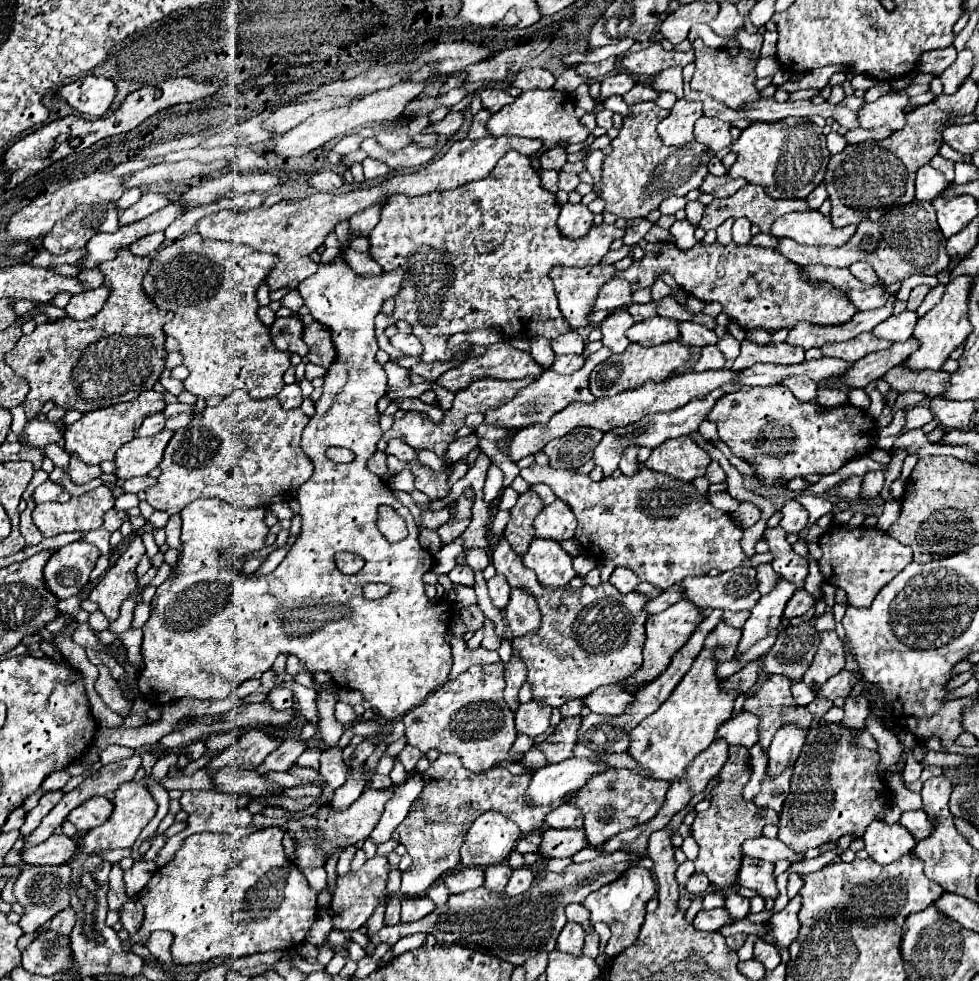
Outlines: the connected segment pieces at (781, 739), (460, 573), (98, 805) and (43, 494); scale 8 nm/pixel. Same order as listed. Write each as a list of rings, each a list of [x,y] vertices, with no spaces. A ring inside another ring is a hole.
[[[794,724],[782,726],[776,732],[768,748],[768,774],[770,776],[780,776],[780,772],[784,772],[788,764],[796,762],[796,756],[804,744],[804,738],[806,738],[806,730]]]
[[[462,564],[462,566],[456,566],[454,570],[450,570],[448,578],[454,582],[454,584],[464,584],[464,586],[472,586],[474,584],[474,572],[470,566]]]
[[[96,796],[96,798],[90,798],[88,802],[84,802],[82,806],[74,808],[70,814],[68,814],[68,820],[80,830],[80,832],[88,832],[96,826],[102,826],[110,814],[112,814],[114,806],[108,798],[104,796]]]
[[[46,480],[44,484],[40,484],[34,494],[32,494],[32,500],[36,504],[42,504],[42,502],[48,502],[48,500],[56,500],[56,502],[68,502],[70,500],[70,494],[66,492],[66,488],[62,484],[56,484],[52,480]]]

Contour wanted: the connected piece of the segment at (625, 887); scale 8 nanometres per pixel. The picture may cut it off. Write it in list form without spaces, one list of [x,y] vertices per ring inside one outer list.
[[[634,866],[628,868],[628,872],[620,876],[620,880],[614,880],[612,884],[604,884],[604,888],[588,894],[588,898],[582,902],[582,906],[588,908],[590,912],[590,924],[604,922],[612,930],[612,938],[608,940],[608,948],[606,948],[608,956],[620,954],[638,938],[640,926],[644,922],[644,906],[650,898],[654,898],[654,894],[656,894],[656,882],[652,878],[652,872]]]

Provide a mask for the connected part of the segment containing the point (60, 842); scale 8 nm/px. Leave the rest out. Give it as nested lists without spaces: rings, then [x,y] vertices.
[[[52,834],[46,842],[24,852],[26,864],[64,864],[76,854],[76,844],[64,834]]]

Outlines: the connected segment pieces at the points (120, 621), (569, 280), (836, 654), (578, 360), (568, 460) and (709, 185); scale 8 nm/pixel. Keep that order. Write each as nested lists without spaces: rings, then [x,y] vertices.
[[[138,587],[130,595],[130,598],[126,599],[120,609],[119,617],[110,624],[109,630],[114,634],[120,634],[128,630],[133,620],[133,611],[136,607],[135,597],[141,592],[141,588]]]
[[[596,264],[592,268],[552,268],[552,282],[560,302],[560,312],[572,328],[586,326],[592,302],[600,286],[614,276],[614,268]]]
[[[822,632],[820,640],[822,642],[820,642],[820,648],[816,652],[816,660],[810,664],[810,668],[802,676],[802,682],[806,682],[808,688],[814,692],[818,692],[820,686],[828,678],[838,674],[846,664],[844,644],[836,632]]]
[[[556,356],[554,364],[552,364],[552,370],[556,370],[558,374],[572,374],[576,372],[578,368],[582,368],[584,364],[584,356]]]
[[[574,428],[568,436],[552,440],[544,452],[550,458],[552,468],[574,470],[592,458],[592,452],[600,444],[602,436],[604,434],[594,428]]]
[[[708,174],[700,190],[712,194],[714,198],[726,198],[726,196],[734,196],[734,192],[738,192],[744,184],[748,184],[744,178],[732,178],[730,174],[724,174],[724,176]]]

